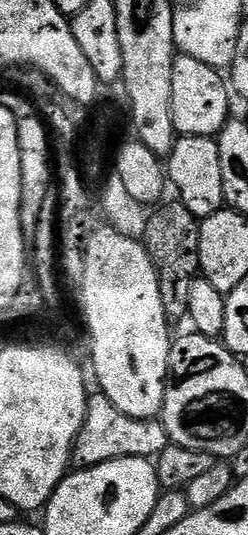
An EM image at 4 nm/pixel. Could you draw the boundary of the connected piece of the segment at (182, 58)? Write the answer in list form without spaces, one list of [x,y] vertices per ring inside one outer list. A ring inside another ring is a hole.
[[[181,54],[173,61],[171,78],[171,118],[177,136],[216,137],[231,119],[229,112],[230,89],[218,69],[207,66],[195,58]],[[226,88],[226,89],[225,89]]]

